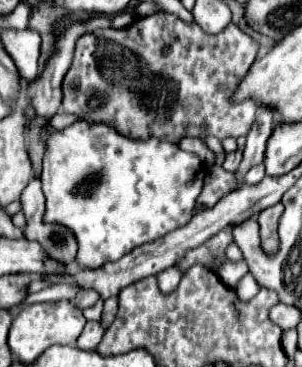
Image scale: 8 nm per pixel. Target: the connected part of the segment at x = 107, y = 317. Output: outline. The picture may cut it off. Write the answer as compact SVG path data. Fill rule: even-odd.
M109 298L103 306L103 314L101 314L101 326L109 328L111 322L115 320L115 312L117 312L117 298Z

